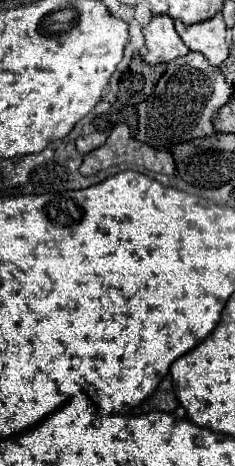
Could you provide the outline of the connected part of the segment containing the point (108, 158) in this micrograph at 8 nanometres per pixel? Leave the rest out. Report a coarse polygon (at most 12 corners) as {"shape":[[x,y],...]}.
{"shape":[[126,124],[84,156],[80,172],[130,164],[150,172],[176,172],[168,150],[140,144]]}

